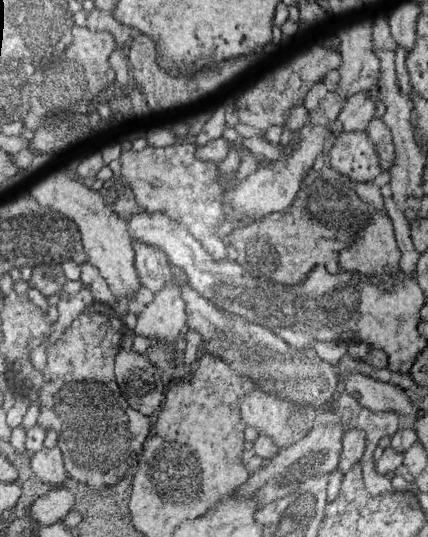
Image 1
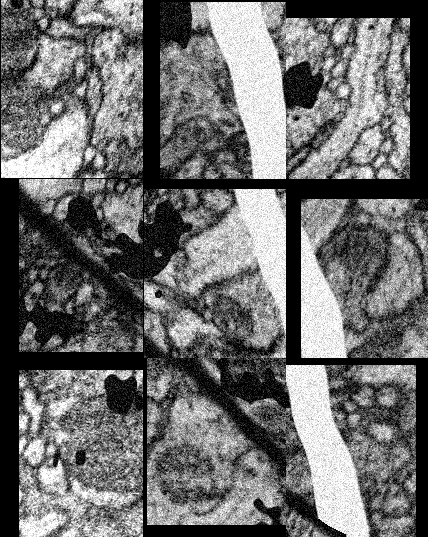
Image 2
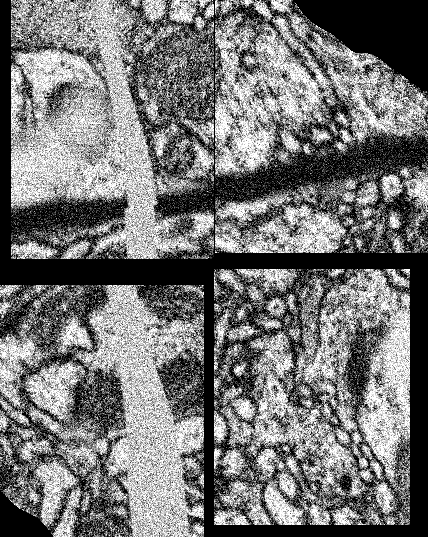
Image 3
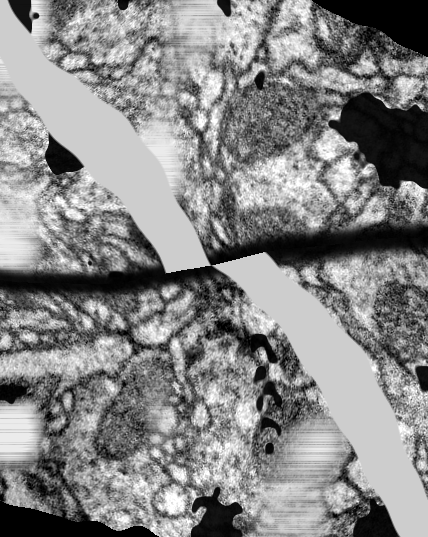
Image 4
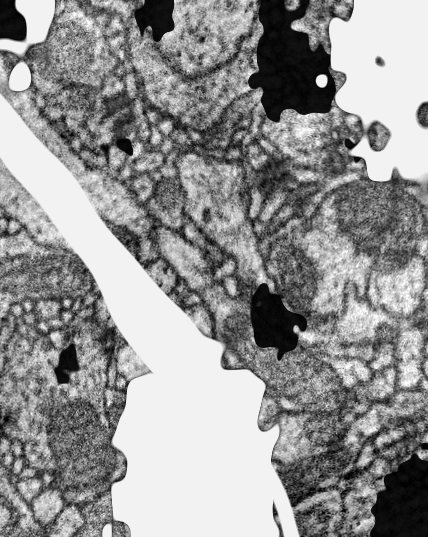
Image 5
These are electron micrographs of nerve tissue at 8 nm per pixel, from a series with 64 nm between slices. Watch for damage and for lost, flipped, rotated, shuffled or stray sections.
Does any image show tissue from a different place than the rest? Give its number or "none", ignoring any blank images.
none

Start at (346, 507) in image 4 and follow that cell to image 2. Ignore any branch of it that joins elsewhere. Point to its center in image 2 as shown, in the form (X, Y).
(51, 474)

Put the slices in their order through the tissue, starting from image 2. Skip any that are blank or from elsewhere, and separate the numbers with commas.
2, 1, 3, 5, 4

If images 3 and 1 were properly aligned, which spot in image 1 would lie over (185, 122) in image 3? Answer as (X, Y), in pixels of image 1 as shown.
(119, 396)

